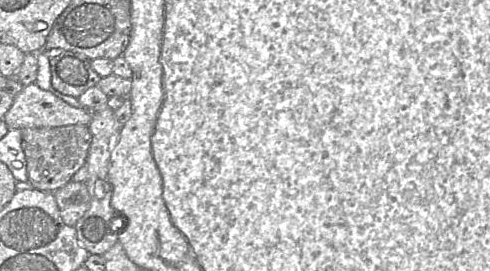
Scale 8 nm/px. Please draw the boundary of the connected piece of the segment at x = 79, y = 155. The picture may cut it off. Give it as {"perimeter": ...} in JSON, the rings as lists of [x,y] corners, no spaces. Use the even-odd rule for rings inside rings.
{"perimeter":[[[86,125],[24,128],[22,148],[26,157],[29,182],[35,189],[55,193],[70,182],[87,160],[92,134]]]}

